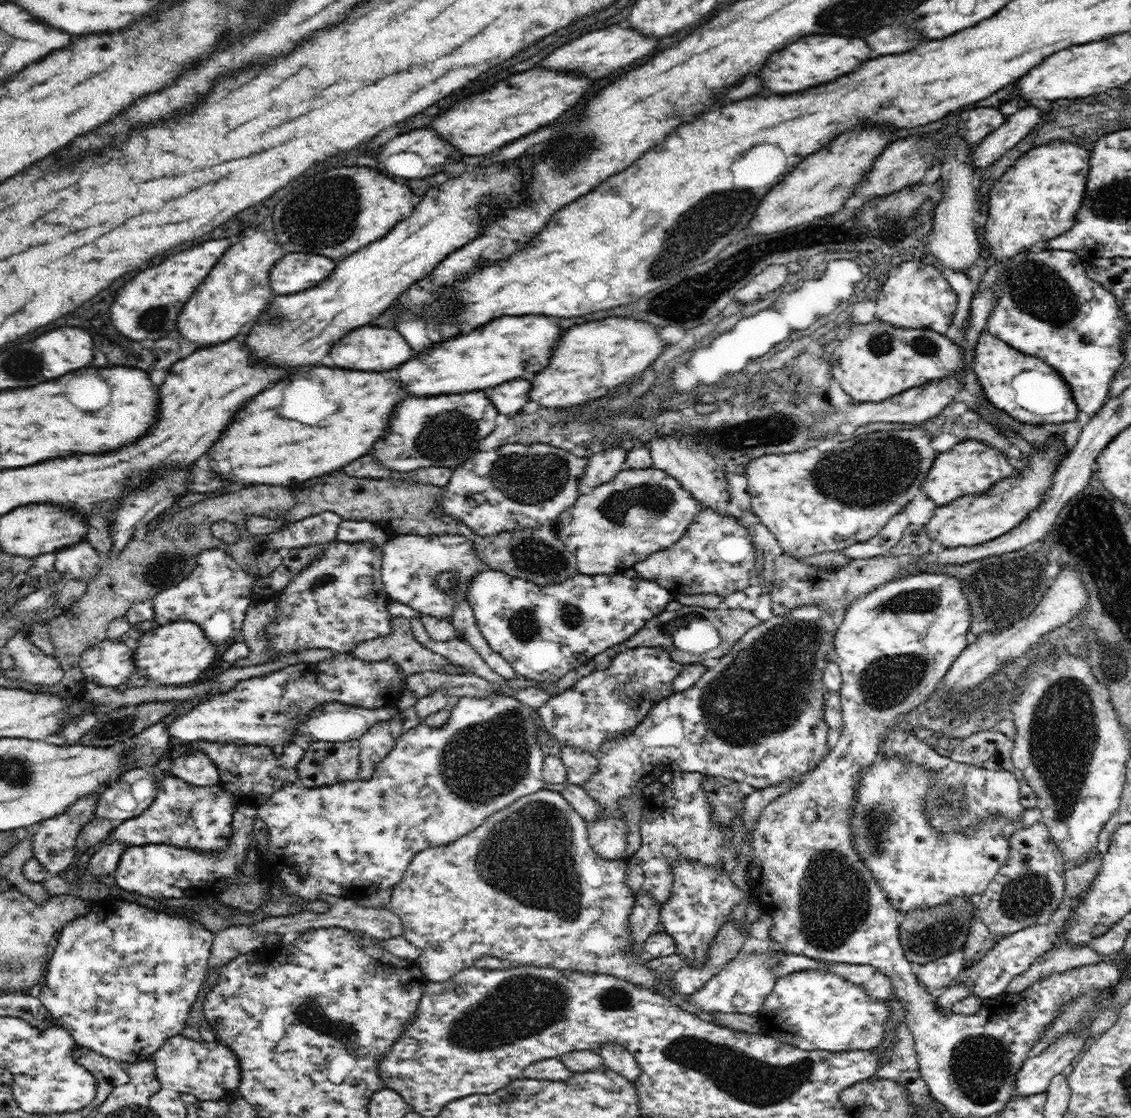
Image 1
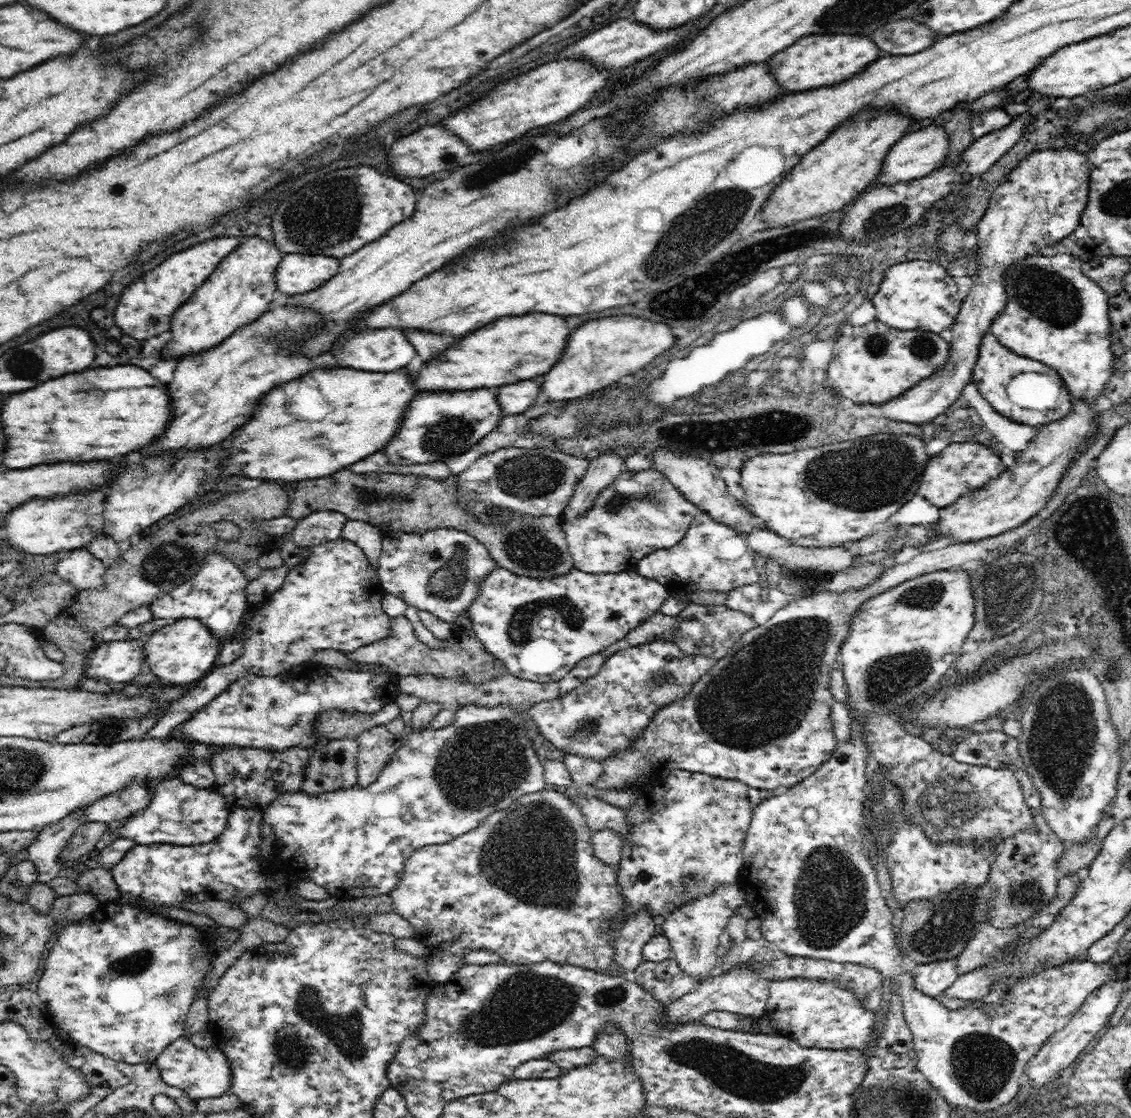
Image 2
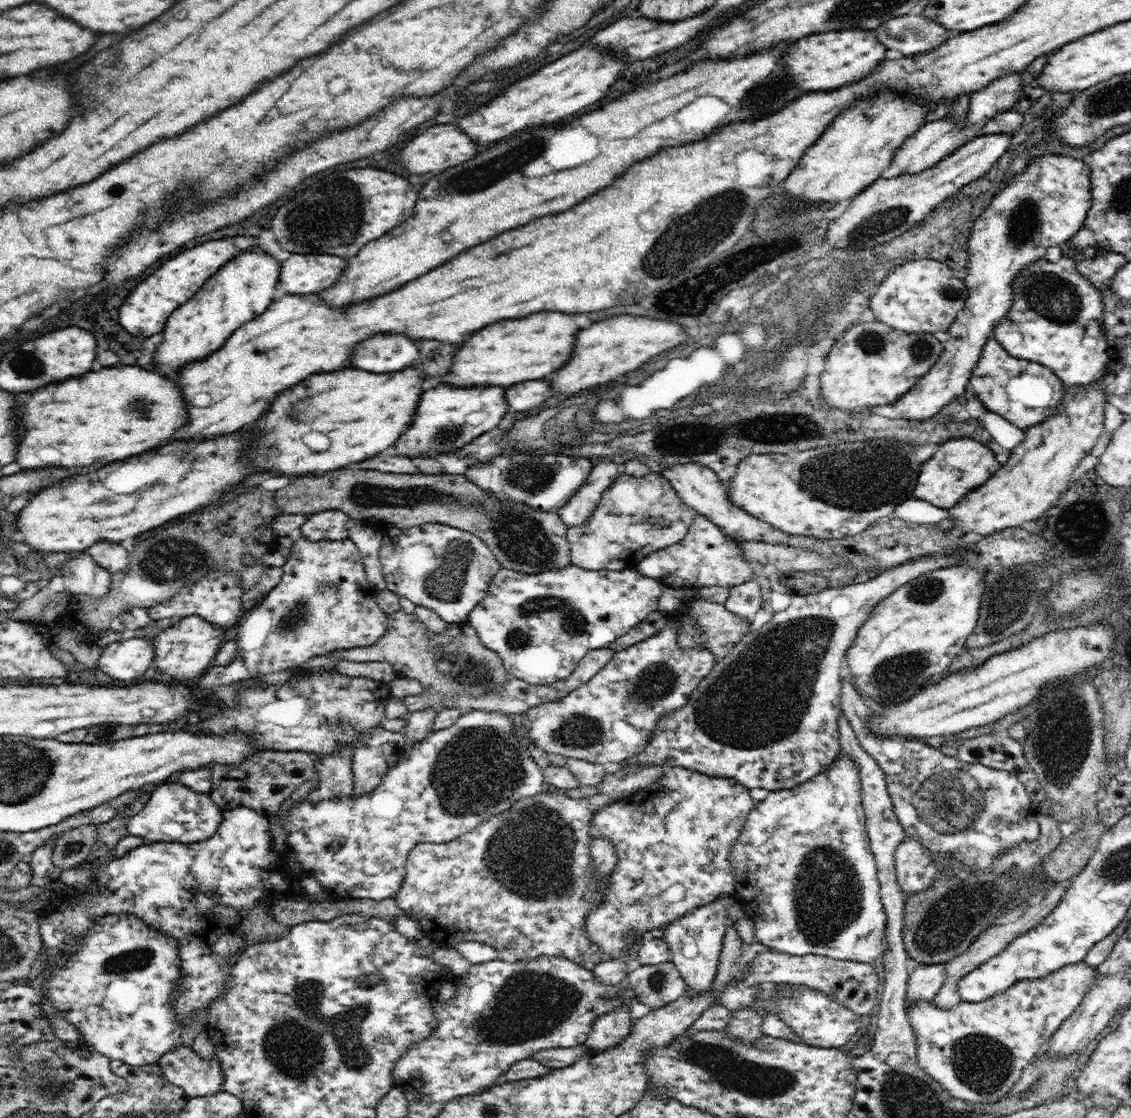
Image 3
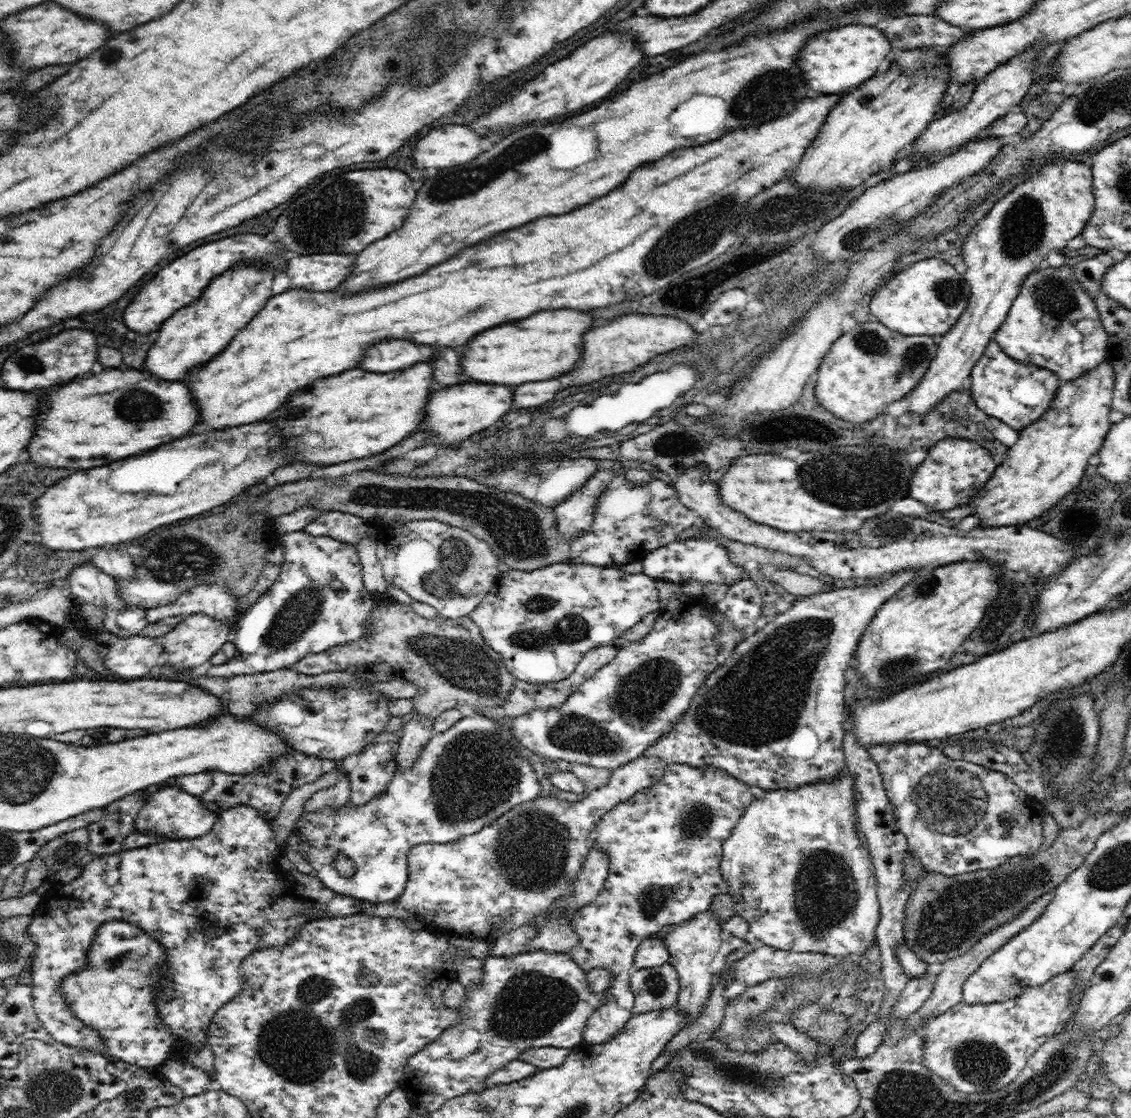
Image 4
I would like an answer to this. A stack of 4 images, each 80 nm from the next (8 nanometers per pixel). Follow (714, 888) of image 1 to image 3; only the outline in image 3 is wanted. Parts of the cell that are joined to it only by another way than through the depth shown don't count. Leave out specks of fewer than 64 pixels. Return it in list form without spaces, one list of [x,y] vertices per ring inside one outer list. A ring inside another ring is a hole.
[[[722,893],[716,900],[700,905],[677,921],[665,925],[664,931],[660,933],[666,939],[672,953],[671,961],[687,983],[686,996],[700,996],[711,990],[717,975],[719,954],[727,927],[733,924],[733,921],[728,918],[728,904],[734,902],[732,893]]]

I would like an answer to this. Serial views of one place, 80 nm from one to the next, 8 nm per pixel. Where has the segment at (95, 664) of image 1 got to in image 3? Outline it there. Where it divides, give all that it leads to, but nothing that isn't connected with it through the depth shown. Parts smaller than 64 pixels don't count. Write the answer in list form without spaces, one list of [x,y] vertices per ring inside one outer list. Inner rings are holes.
[[[142,637],[123,638],[108,644],[103,650],[98,659],[98,668],[116,678],[116,683],[144,676],[144,672],[153,666],[156,656],[152,640]]]

